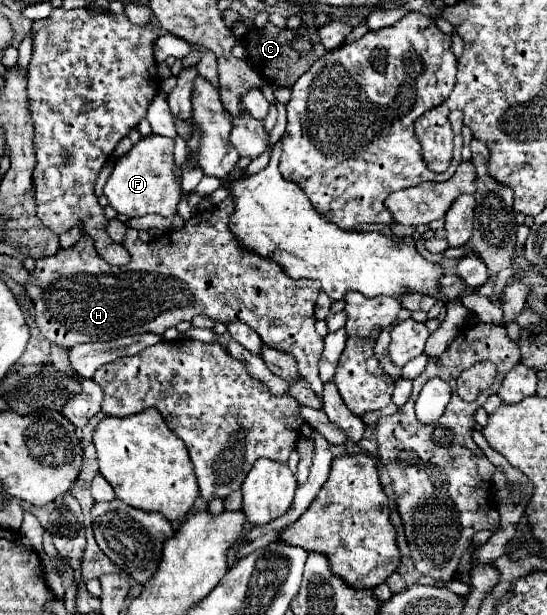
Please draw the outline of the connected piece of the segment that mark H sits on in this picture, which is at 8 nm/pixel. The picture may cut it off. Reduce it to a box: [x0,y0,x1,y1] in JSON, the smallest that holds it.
[23,197,323,397]

